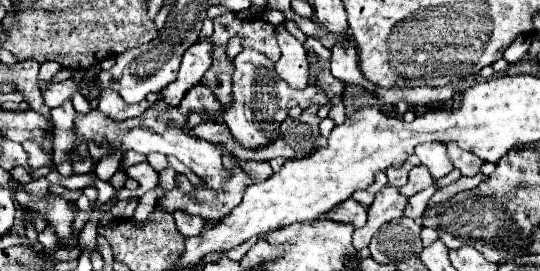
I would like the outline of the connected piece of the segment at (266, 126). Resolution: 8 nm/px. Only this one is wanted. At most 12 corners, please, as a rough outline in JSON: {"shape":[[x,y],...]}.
{"shape":[[235,56],[231,136],[259,150],[279,136],[289,108],[325,106],[315,84],[293,92],[273,62]]}

